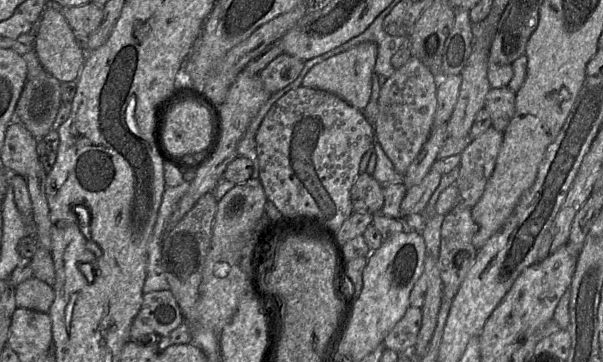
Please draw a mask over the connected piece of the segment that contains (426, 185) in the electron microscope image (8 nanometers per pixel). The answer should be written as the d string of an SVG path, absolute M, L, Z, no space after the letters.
M431 168L420 183L409 187L400 205L401 218L423 212L441 178L442 174Z

